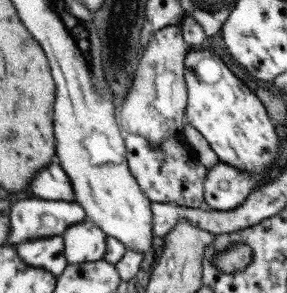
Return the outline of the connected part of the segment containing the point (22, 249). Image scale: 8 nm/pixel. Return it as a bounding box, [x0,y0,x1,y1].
[16,236,68,277]

